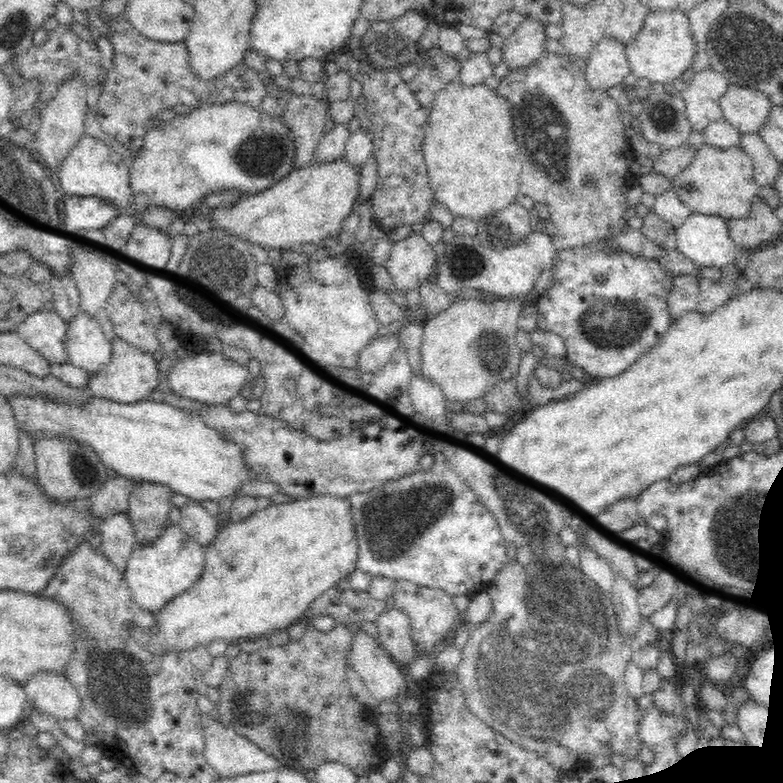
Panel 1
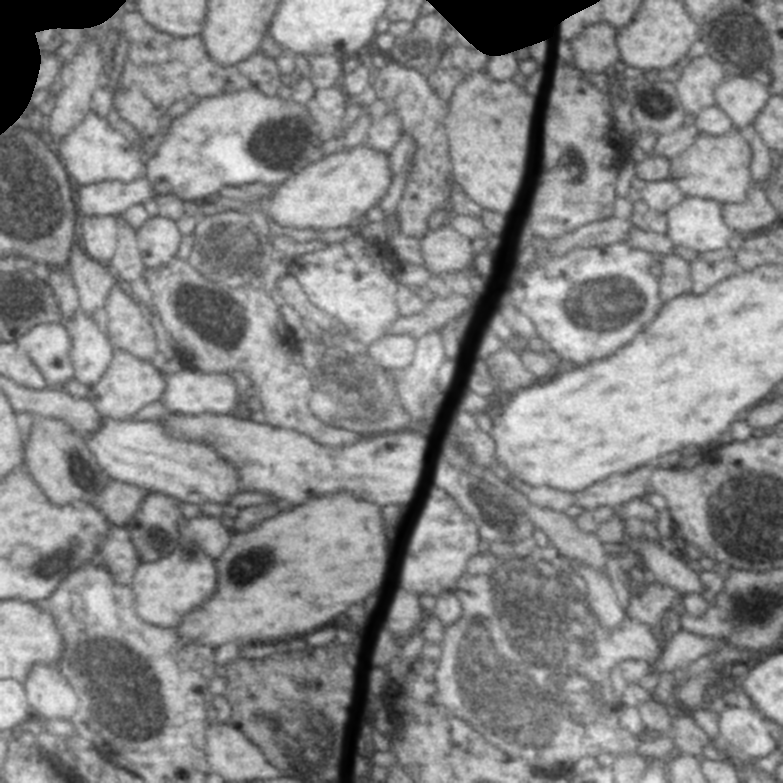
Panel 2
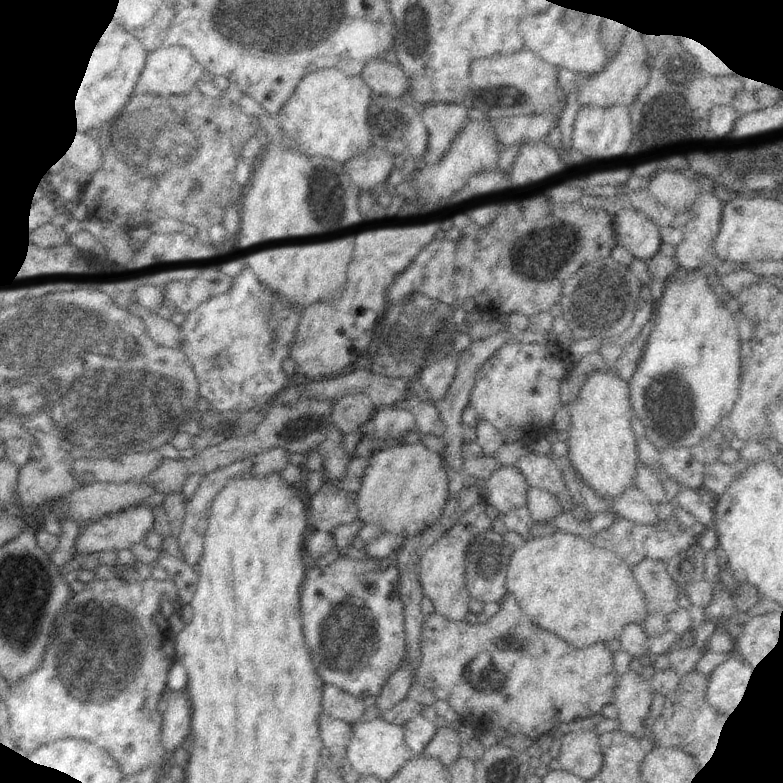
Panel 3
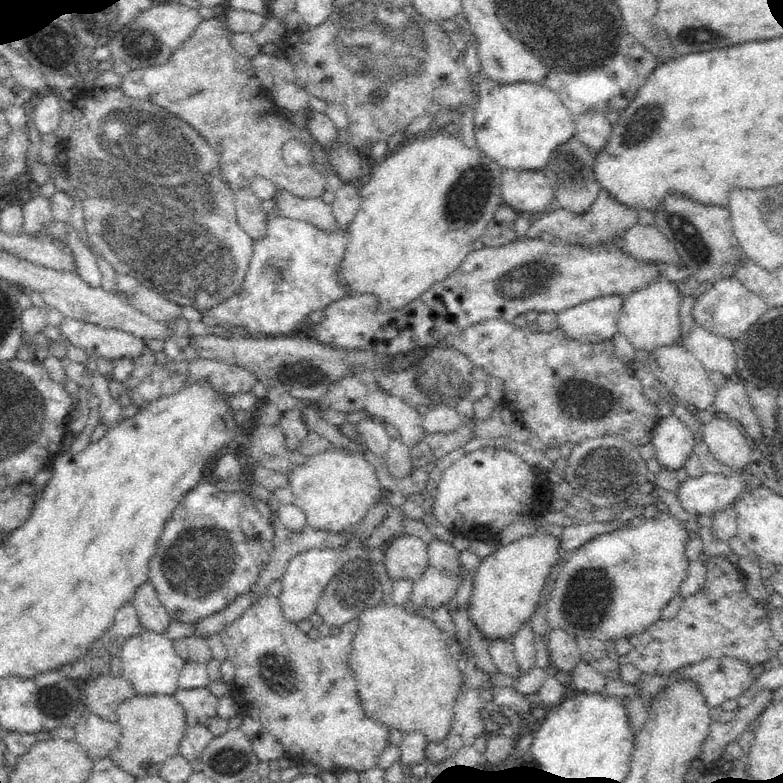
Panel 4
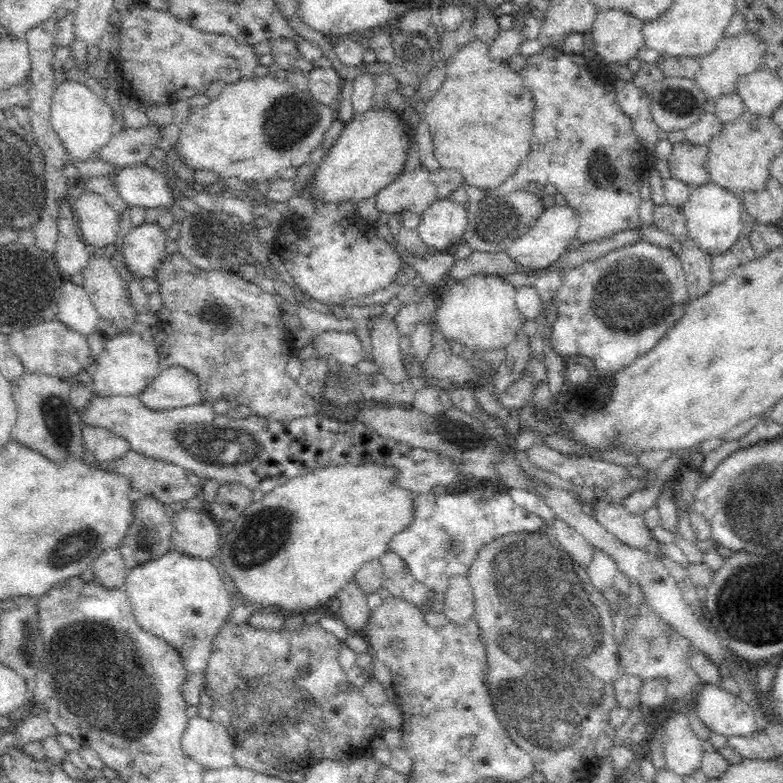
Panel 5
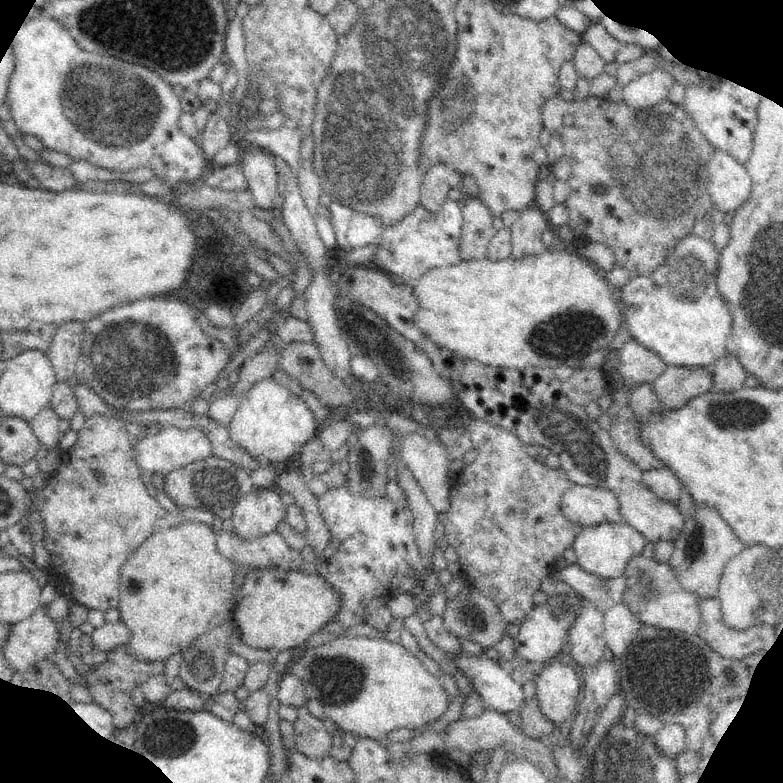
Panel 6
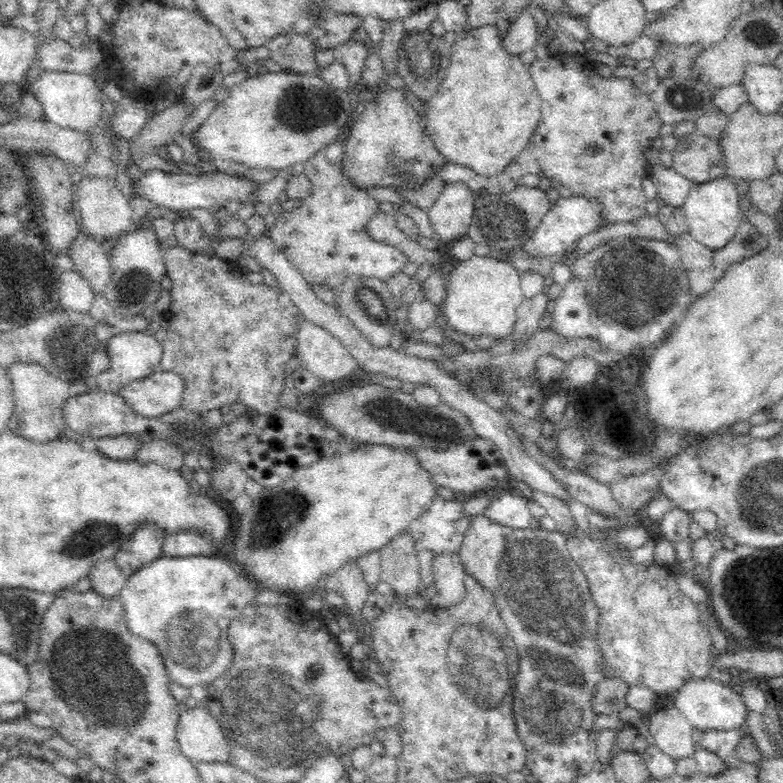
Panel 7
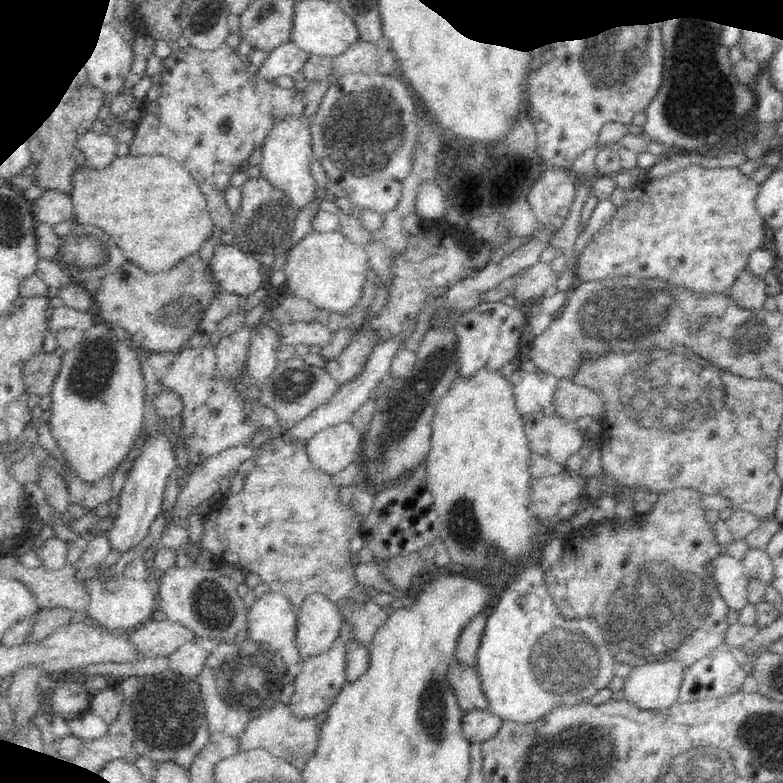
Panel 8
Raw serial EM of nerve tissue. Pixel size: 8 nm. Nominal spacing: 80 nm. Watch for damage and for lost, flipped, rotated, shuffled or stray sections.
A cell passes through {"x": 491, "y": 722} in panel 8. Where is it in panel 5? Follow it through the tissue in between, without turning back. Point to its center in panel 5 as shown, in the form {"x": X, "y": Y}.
{"x": 109, "y": 571}

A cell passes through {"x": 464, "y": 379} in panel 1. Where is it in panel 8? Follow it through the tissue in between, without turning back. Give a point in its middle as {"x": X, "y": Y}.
{"x": 328, "y": 269}

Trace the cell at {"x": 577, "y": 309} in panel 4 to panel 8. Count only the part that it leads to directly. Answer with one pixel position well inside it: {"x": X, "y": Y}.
{"x": 319, "y": 627}

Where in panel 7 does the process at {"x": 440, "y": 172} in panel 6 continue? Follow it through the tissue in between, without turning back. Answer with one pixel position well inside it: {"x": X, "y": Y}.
{"x": 446, "y": 571}

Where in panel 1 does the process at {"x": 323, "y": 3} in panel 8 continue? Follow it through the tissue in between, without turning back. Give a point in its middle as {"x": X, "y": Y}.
{"x": 706, "y": 240}

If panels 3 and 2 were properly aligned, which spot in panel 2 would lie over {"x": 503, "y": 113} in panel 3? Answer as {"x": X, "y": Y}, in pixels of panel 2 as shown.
{"x": 87, "y": 446}

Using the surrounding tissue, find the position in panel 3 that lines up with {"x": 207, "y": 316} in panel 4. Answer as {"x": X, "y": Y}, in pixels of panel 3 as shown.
{"x": 199, "y": 439}

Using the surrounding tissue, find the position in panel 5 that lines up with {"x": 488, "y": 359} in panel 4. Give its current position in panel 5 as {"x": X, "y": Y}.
{"x": 290, "y": 388}

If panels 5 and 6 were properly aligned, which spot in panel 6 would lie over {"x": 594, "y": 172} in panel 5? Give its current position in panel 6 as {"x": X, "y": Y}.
{"x": 107, "y": 481}

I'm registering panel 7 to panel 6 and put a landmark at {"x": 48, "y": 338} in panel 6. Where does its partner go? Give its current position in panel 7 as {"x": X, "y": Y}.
{"x": 716, "y": 267}

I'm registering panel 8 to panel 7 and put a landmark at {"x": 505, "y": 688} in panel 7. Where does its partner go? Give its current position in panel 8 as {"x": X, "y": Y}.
{"x": 709, "y": 379}

